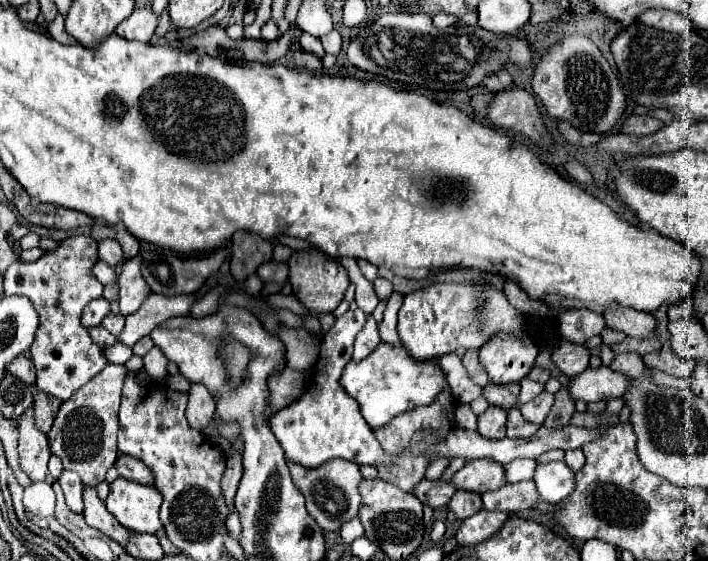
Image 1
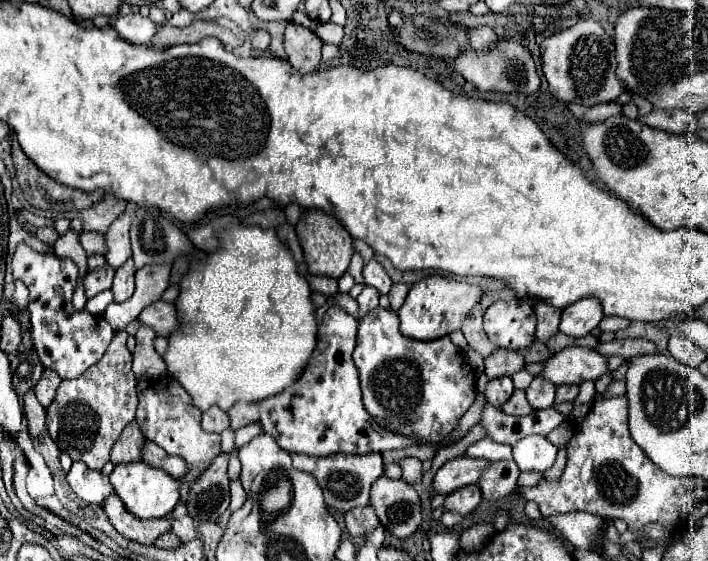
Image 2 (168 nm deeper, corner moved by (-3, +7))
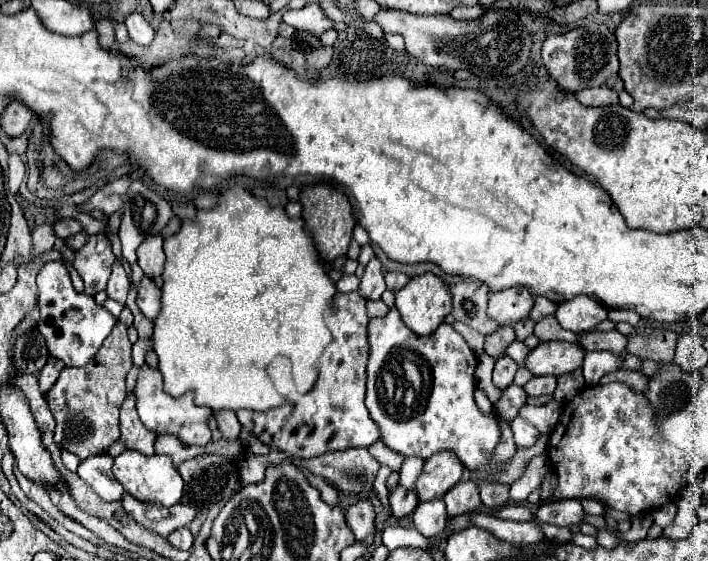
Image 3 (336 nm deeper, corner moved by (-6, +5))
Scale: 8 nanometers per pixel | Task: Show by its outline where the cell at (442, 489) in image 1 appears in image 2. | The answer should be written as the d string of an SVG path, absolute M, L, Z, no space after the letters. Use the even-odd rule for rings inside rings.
M406 457L400 461L400 467L404 471L404 481L418 485L420 477L422 477L422 461L416 457Z

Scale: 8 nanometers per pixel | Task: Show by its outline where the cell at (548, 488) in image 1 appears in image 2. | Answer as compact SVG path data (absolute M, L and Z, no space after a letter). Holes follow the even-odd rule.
M528 435L512 447L512 455L516 465L522 471L536 471L544 475L548 469L554 467L556 463L556 453L558 449L542 435Z

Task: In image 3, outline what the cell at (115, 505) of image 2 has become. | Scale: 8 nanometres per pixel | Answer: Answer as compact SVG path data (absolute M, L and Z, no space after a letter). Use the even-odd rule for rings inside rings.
M129 493L123 495L123 507L131 517L135 517L137 523L141 523L143 527L147 527L151 531L157 531L163 537L167 537L169 533L173 533L179 527L189 525L199 513L199 509L195 509L191 505L183 505L183 503L175 503L169 509L163 505L139 503Z

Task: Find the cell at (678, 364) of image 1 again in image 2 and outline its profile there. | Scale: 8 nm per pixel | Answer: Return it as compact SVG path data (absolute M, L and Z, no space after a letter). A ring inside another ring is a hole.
M614 339L610 343L598 343L596 351L604 357L610 357L610 355L620 355L624 359L632 359L632 357L638 357L638 355L658 355L662 353L652 341L646 341L646 339Z

